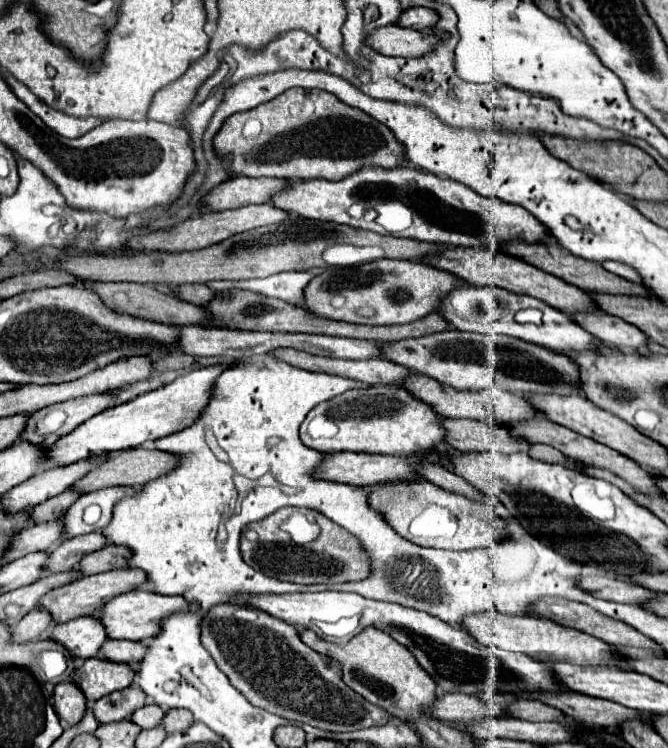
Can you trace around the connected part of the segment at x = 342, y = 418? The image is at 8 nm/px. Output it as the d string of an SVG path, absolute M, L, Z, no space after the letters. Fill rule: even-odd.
M368 386L368 388L360 388L360 390L348 390L346 394L340 394L328 402L322 402L320 406L316 406L314 410L308 412L306 420L300 426L300 440L314 450L320 452L370 452L370 454L392 454L392 456L408 456L414 454L416 450L430 450L438 444L444 442L444 426L440 426L444 418L440 418L440 414L436 414L426 402L420 402L416 396L408 394L408 390L404 390L404 386ZM320 420L332 420L338 426L336 436L322 436L320 434Z

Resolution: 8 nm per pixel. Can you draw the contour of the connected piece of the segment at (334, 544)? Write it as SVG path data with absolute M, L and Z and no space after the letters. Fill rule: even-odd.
M280 508L278 512L270 514L268 518L260 522L252 522L240 540L240 550L244 554L244 560L254 566L256 570L262 570L264 574L270 574L278 580L298 582L298 584L338 584L338 582L352 582L362 580L368 576L370 566L368 558L364 558L364 552L354 536L350 536L346 530L330 522L326 516L308 510L308 508ZM294 512L300 512L320 526L320 536L308 544L296 544L280 526L284 520L288 520Z

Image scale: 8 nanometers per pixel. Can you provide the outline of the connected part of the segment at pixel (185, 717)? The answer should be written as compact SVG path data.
M168 710L162 720L162 726L166 732L184 732L192 722L194 718L190 710Z

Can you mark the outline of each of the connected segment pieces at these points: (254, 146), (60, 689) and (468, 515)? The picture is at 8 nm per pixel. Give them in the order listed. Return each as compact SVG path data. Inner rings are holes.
M286 90L284 94L272 98L272 102L256 106L256 110L246 110L244 114L234 114L228 118L214 140L218 154L232 152L232 174L258 172L244 176L270 176L286 180L340 180L364 166L376 166L380 160L382 168L388 170L404 166L406 162L404 146L396 142L396 136L392 130L388 130L388 126L376 122L362 110L344 106L340 98L324 90Z
M60 682L54 688L54 708L60 720L76 724L86 712L84 694L80 694L80 688L74 682Z
M394 482L394 484L384 484L372 488L370 504L380 510L386 518L388 524L406 540L418 544L418 546L428 546L428 548L444 548L444 550L470 550L470 548L480 548L480 546L490 546L492 542L504 538L504 520L498 518L492 510L488 510L486 504L472 502L460 494L450 494L430 482Z

